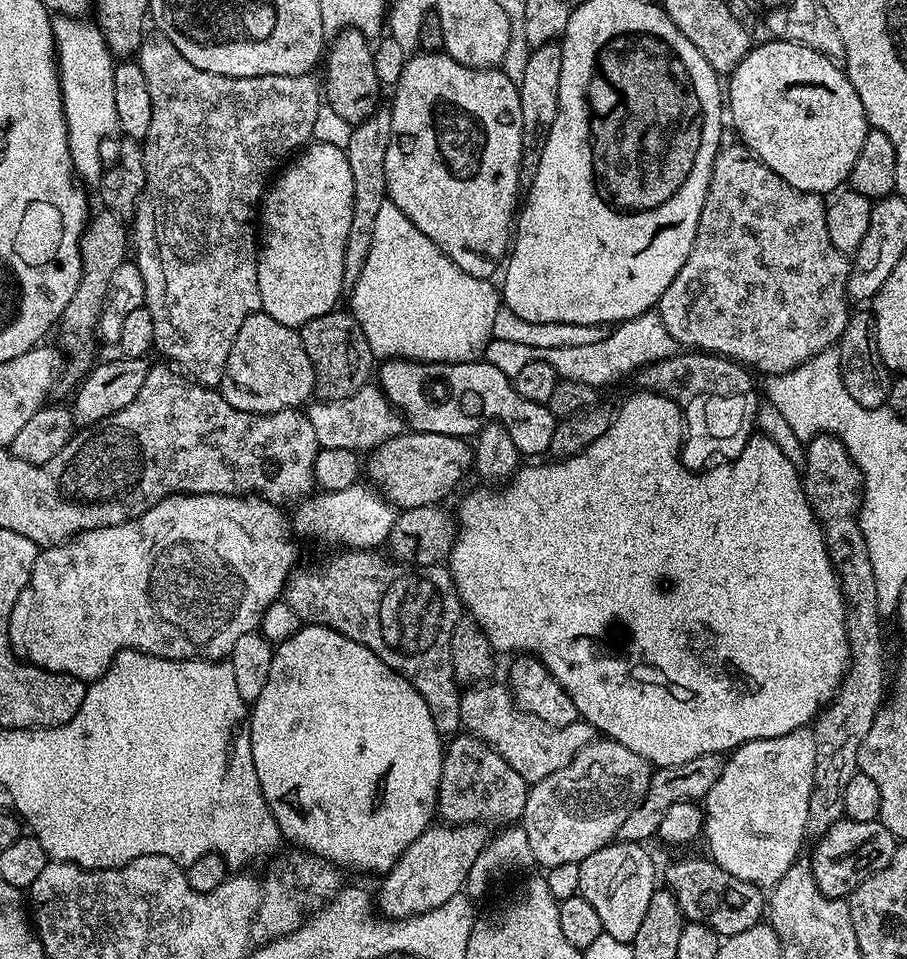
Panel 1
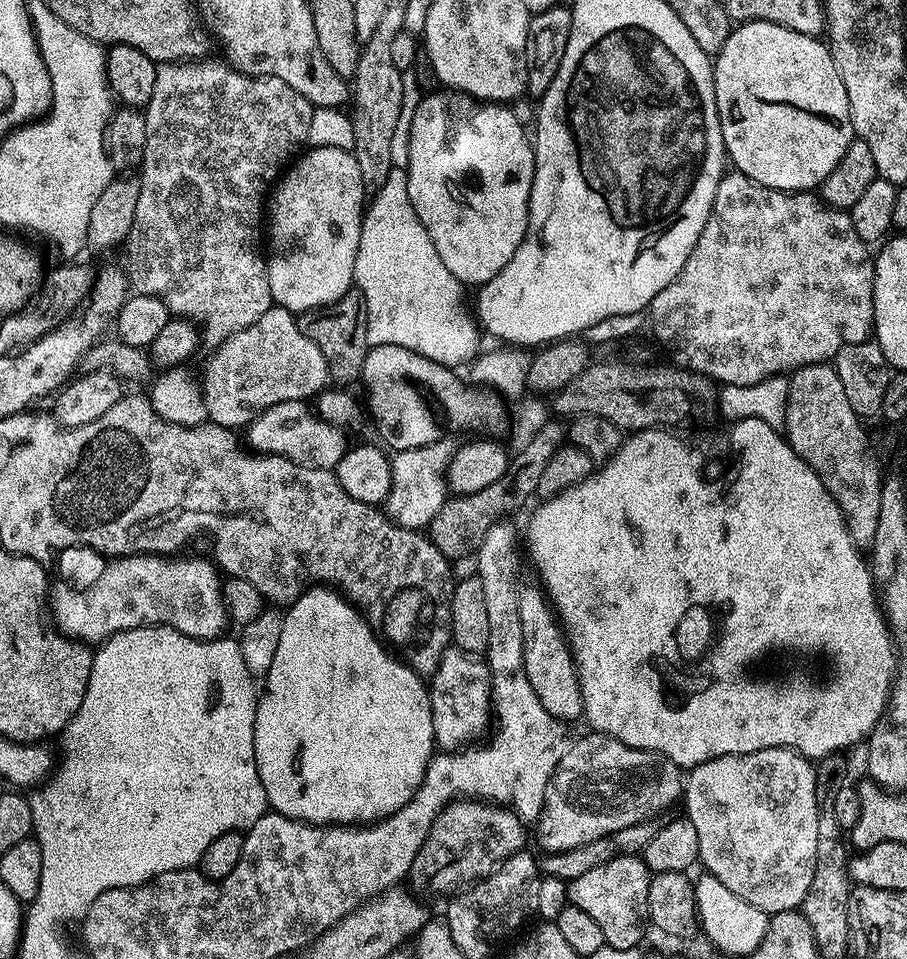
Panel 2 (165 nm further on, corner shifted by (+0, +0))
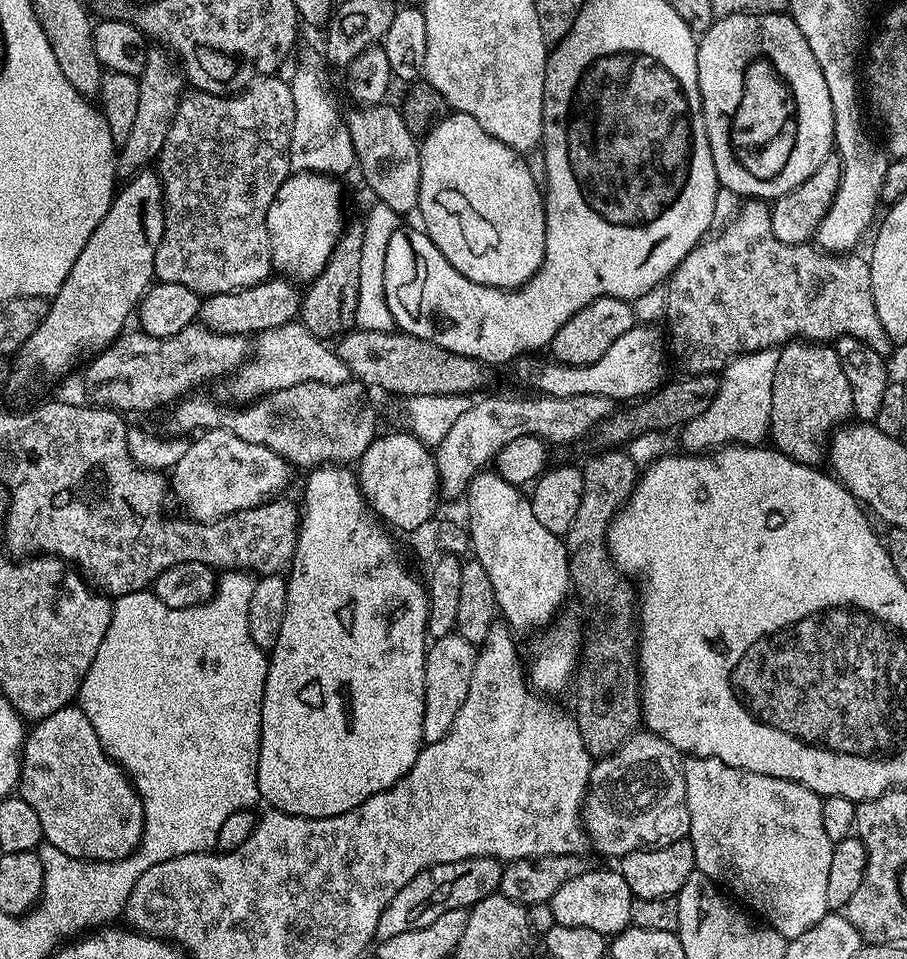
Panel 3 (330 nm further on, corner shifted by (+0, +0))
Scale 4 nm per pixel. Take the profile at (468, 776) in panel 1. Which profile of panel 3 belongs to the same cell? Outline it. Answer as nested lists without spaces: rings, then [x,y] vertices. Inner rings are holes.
[[[479,856],[422,870],[414,879],[406,882],[406,886],[402,886],[402,890],[390,898],[390,906],[382,910],[382,918],[378,918],[376,940],[383,942],[398,938],[398,934],[406,934],[410,930],[422,930],[422,926],[430,926],[430,922],[446,914],[446,910],[467,910],[473,904],[482,902],[482,898],[493,895],[499,889],[503,869],[501,861]]]

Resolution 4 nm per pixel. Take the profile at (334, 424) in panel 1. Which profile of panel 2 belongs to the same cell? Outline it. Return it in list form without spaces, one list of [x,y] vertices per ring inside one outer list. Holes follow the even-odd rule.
[[[302,400],[278,402],[265,412],[259,412],[251,424],[247,425],[247,447],[257,454],[284,456],[296,464],[306,464],[310,468],[335,469],[350,447],[345,429],[336,428],[321,420],[315,411],[308,412],[309,405]]]

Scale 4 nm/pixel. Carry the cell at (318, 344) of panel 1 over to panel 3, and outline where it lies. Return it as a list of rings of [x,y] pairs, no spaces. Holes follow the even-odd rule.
[[[349,223],[341,232],[322,274],[318,274],[303,289],[298,320],[320,340],[332,342],[344,333],[353,331],[358,310],[358,282],[362,278],[363,241],[363,223]]]

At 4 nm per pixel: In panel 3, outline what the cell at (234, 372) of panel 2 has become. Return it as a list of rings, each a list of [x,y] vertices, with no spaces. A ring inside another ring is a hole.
[[[293,322],[266,330],[255,337],[250,348],[250,355],[241,368],[227,377],[229,401],[251,402],[262,396],[270,396],[278,390],[286,390],[302,382],[326,382],[341,384],[350,378],[346,362],[325,341],[320,340],[306,326]]]

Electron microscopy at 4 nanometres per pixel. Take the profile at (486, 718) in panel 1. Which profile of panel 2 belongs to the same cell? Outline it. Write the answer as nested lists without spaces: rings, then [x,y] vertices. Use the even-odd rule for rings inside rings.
[[[450,646],[442,654],[438,670],[430,677],[430,695],[437,749],[455,752],[467,748],[489,731],[494,720],[492,679],[488,661],[483,655]]]

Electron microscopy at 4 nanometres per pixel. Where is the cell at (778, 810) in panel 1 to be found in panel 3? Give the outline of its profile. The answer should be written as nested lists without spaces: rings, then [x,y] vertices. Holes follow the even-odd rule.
[[[688,756],[684,760],[684,781],[686,782],[686,802],[690,810],[690,830],[687,839],[691,840],[694,846],[696,871],[701,872],[702,875],[707,876],[717,885],[723,886],[737,901],[745,900],[753,908],[751,911],[767,927],[772,928],[778,934],[782,934],[787,941],[806,934],[806,930],[815,926],[823,916],[829,915],[830,909],[826,902],[826,881],[830,875],[833,843],[830,838],[826,838],[826,830],[822,827],[822,798],[817,792],[793,780],[774,778],[770,774],[754,774],[750,770],[726,766],[726,762],[711,760],[705,756]]]

